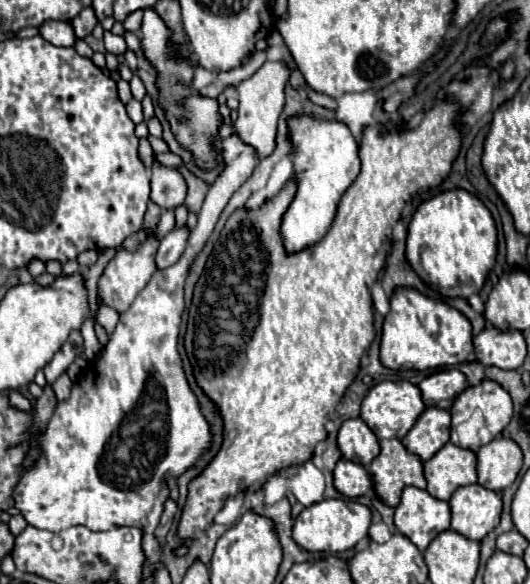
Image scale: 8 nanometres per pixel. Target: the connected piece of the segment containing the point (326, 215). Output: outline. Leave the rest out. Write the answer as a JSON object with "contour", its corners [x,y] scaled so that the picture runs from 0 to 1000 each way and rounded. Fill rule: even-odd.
{"contour":[[[589,199],[547,202],[547,240],[558,257],[555,301],[562,305],[562,332],[532,377],[532,404],[540,428],[555,432],[570,428],[570,421],[589,421],[608,408],[608,401],[615,401],[630,377],[642,336],[675,301],[679,274],[672,236],[642,209],[600,205]]]}

